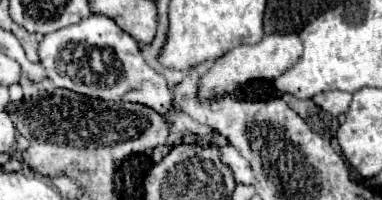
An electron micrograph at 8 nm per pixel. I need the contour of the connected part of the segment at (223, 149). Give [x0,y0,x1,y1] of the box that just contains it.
[208,142,254,184]

